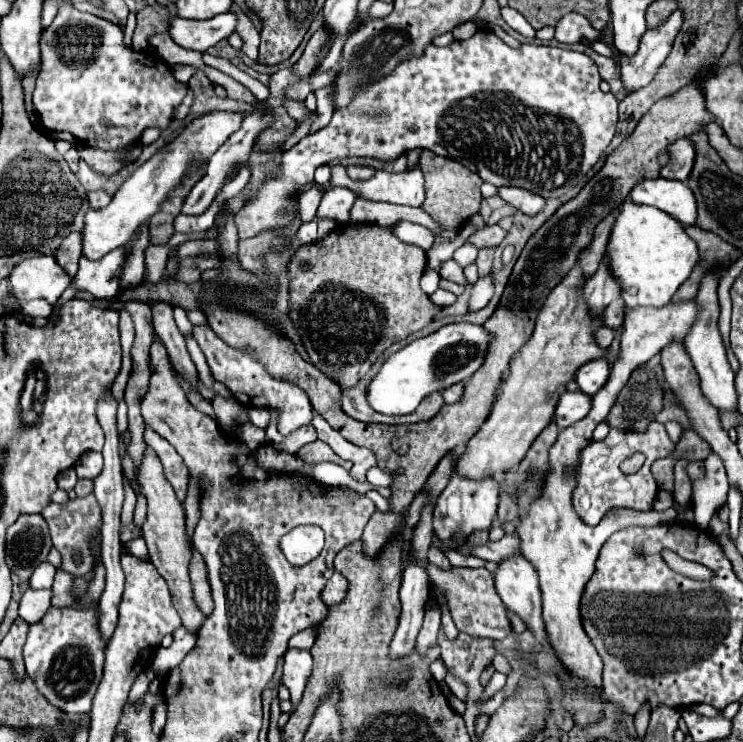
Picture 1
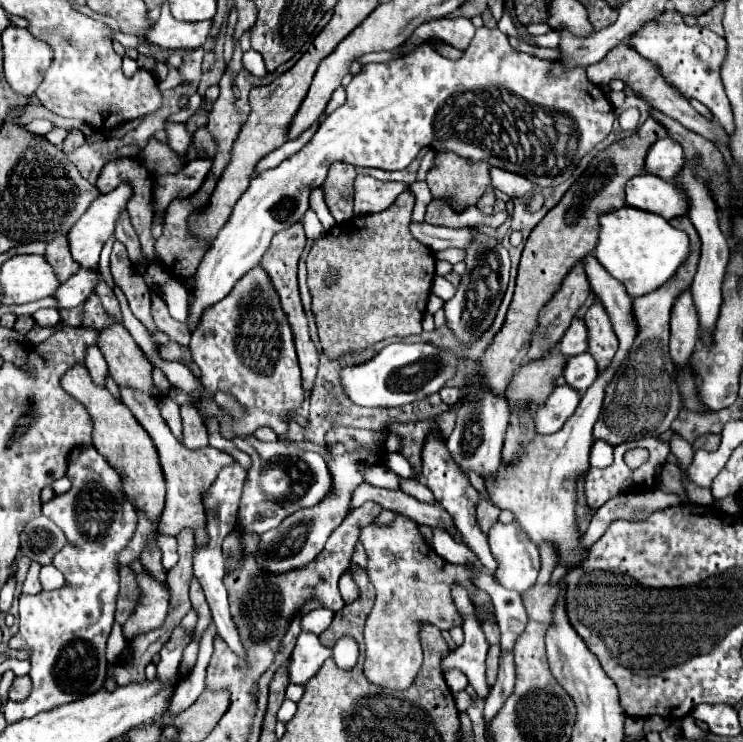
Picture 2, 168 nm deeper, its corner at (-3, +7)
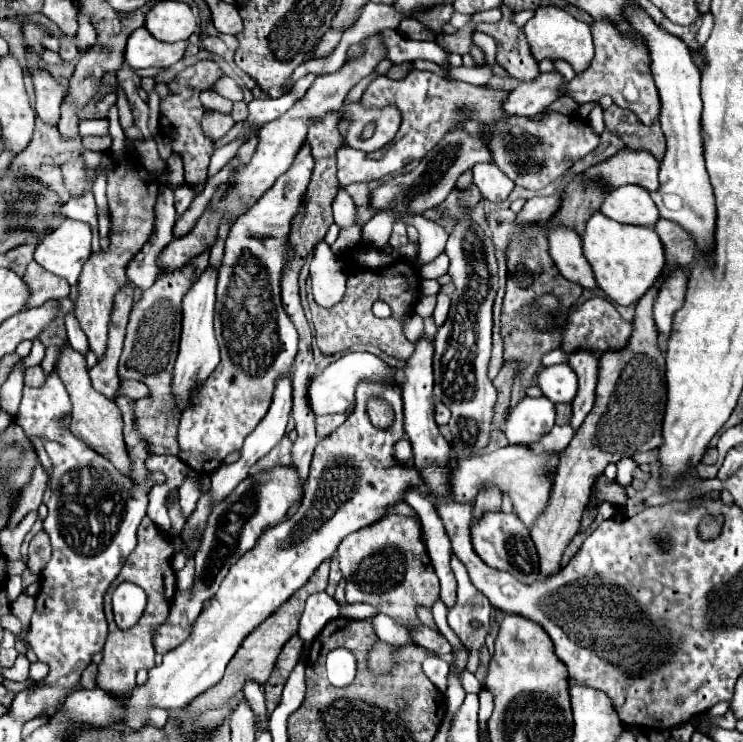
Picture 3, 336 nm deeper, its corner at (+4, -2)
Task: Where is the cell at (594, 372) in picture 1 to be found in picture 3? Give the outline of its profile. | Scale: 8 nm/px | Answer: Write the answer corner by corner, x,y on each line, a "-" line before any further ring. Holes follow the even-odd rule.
567,362
547,366
541,372
537,372
537,386
545,398
549,398
553,404
559,402
571,402
577,392
577,378
573,376
573,370

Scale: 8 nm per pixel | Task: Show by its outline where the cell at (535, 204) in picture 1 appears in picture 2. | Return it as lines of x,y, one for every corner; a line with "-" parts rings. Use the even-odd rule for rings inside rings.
492,167
492,187
500,189
502,193
506,193
510,199
522,199
526,195
532,193
534,185
520,177
520,175
512,175
510,171
504,171
504,169
498,169
498,167

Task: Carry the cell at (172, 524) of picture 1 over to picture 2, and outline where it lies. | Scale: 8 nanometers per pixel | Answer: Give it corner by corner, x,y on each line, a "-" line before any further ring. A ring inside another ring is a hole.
72,367
72,371
66,371
62,379
64,391
68,391
72,397
76,397
88,411
92,411
92,419
96,423
94,427
94,447
96,451
116,469
116,473
122,477
122,487
128,499
136,509
140,509
148,521
154,525
160,523
162,511
164,511
164,495
166,495
166,479
164,471
158,459
158,451
150,439
150,435
144,431
144,427
134,419
134,415
128,411
128,407
112,397
108,389
100,389
88,379
86,367

